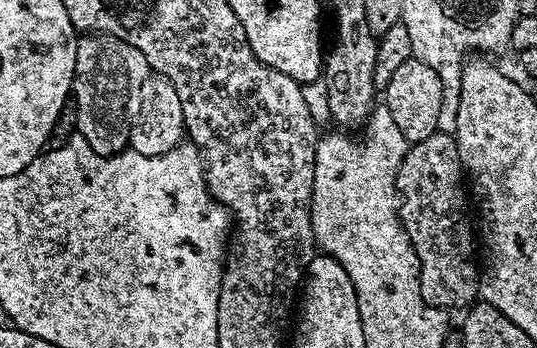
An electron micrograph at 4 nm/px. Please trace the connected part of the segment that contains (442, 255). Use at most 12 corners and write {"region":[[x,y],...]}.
{"region":[[450,132],[414,142],[395,172],[399,223],[434,309],[481,293],[469,201]]}

